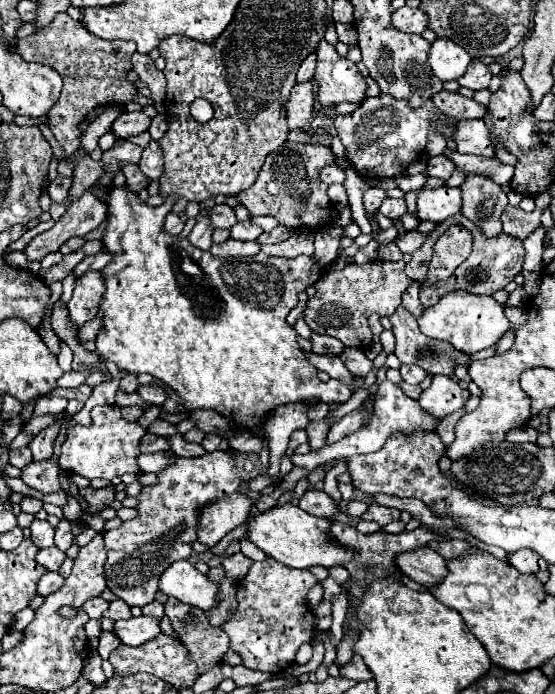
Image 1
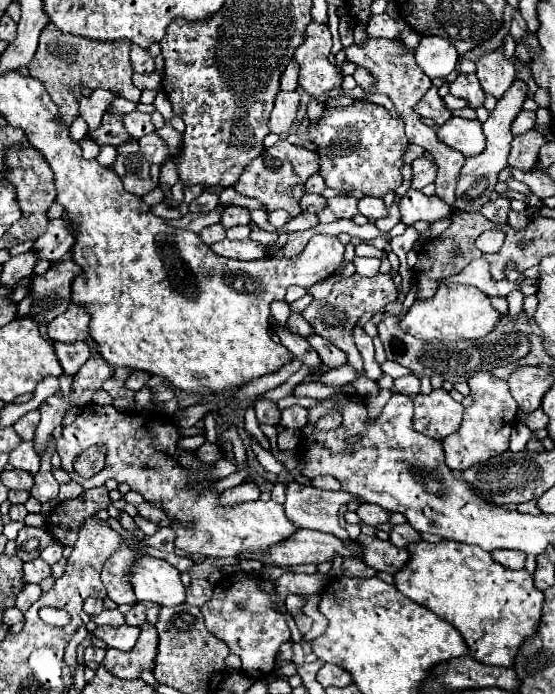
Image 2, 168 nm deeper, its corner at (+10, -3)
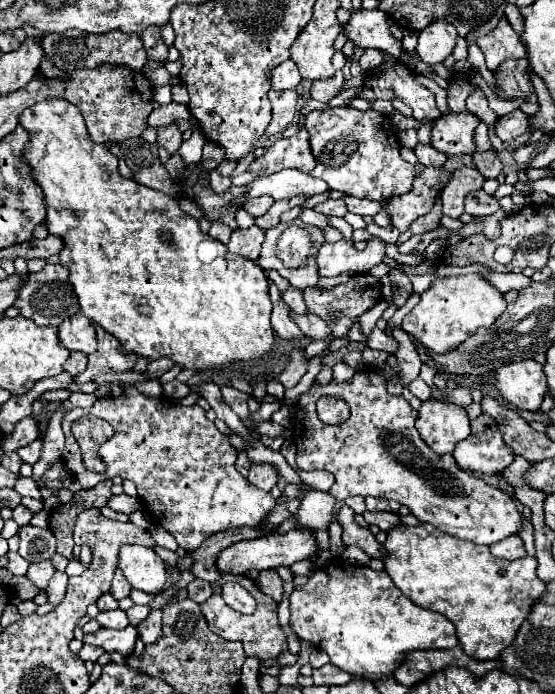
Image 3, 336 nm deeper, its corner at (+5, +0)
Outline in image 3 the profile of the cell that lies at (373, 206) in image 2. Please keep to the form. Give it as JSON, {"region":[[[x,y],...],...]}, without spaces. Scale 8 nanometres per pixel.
{"region":[[[344,196],[344,202],[348,206],[350,212],[360,214],[360,216],[376,216],[382,210],[380,202],[374,200],[366,200],[366,198],[352,198],[352,196]]]}

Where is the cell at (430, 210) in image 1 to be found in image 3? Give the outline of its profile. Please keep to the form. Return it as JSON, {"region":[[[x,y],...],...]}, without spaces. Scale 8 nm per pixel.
{"region":[[[424,168],[416,176],[410,192],[402,196],[392,196],[386,202],[386,212],[390,216],[392,226],[404,232],[416,218],[428,214],[436,202],[438,192],[446,186],[448,178],[450,172],[444,168]]]}

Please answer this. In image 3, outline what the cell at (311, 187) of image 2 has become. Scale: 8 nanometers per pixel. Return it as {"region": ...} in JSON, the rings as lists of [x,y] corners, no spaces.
{"region":[[[282,170],[270,176],[262,176],[248,184],[248,198],[258,198],[264,194],[270,194],[274,200],[290,200],[294,196],[312,198],[316,194],[324,194],[328,190],[328,184],[324,180],[318,180],[306,172],[298,170]]]}

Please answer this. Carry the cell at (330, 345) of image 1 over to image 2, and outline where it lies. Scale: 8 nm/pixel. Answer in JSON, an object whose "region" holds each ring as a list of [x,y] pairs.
{"region":[[[291,313],[291,317],[289,317],[289,331],[297,333],[299,337],[305,337],[305,339],[309,335],[313,335],[313,329],[309,327],[309,323],[299,313]]]}

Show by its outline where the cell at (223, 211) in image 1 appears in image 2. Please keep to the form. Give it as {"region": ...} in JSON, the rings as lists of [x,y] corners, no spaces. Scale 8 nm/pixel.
{"region":[[[225,207],[221,209],[221,225],[223,229],[235,227],[235,225],[249,225],[251,217],[247,213],[247,209],[243,207]]]}

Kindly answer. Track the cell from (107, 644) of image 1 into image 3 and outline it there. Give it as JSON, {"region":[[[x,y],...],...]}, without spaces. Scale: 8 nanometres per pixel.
{"region":[[[84,644],[82,650],[78,652],[78,656],[80,656],[82,662],[96,662],[102,654],[104,654],[102,648],[98,648],[98,646],[86,646],[86,644]]]}

